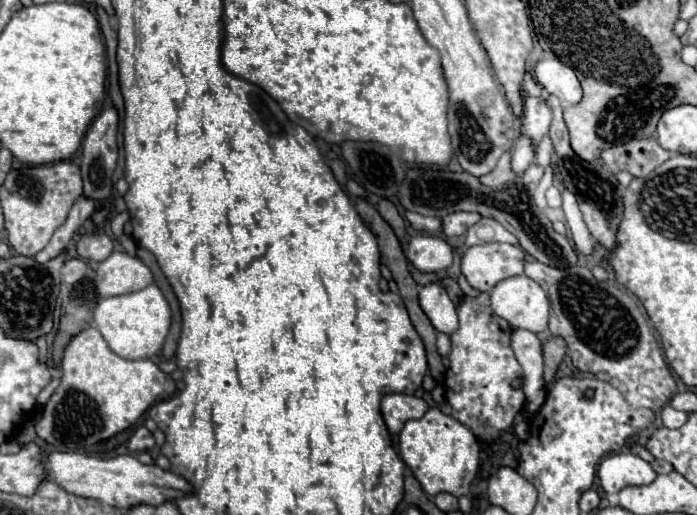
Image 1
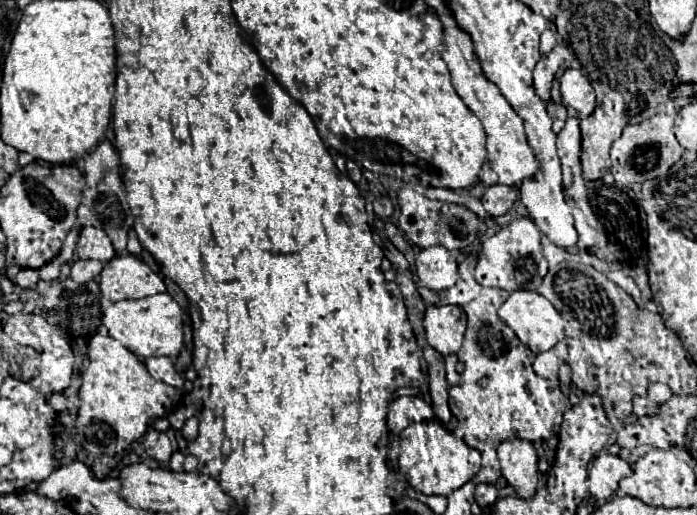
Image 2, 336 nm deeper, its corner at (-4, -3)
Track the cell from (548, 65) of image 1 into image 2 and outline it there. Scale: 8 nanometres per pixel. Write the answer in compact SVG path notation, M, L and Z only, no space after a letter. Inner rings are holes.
M573 62L561 76L561 94L563 102L573 108L579 116L589 116L597 108L595 94L591 90L589 80L583 76L581 66Z

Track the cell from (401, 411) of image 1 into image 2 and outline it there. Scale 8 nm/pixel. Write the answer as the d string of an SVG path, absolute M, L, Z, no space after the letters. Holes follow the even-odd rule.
M399 396L389 410L387 428L391 434L399 434L409 424L431 420L431 418L433 418L433 410L429 404L425 404L415 396Z

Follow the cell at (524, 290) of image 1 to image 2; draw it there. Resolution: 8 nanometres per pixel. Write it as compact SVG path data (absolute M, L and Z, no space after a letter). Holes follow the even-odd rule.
M527 290L513 292L507 298L507 302L497 310L497 314L501 322L505 322L517 334L517 338L535 354L551 350L565 336L565 326L567 326L565 318L553 308L553 304L547 298L539 296L537 292L527 292Z

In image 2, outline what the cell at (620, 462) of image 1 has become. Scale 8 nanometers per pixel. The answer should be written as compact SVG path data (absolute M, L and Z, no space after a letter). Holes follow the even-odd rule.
M609 452L599 454L589 464L587 488L596 499L609 499L617 492L617 484L631 472L631 466L621 456L611 456Z

